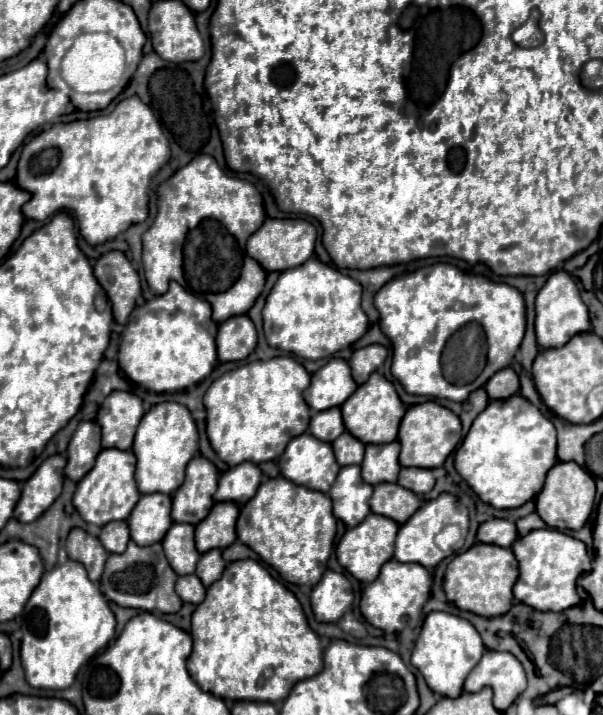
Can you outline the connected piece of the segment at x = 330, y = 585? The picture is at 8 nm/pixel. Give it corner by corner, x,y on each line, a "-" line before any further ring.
326,570
322,580
314,586
310,600
312,600
312,610
314,610
316,620
336,622
350,608
354,594
344,574

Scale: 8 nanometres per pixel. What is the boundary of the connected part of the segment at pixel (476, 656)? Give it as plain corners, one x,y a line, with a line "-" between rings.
430,612
416,640
416,646
412,652
412,664
420,670
426,684
432,688
432,692
438,692
448,698
456,698
462,694
464,678
478,664
484,650
486,648
478,630
466,618
460,618
448,612

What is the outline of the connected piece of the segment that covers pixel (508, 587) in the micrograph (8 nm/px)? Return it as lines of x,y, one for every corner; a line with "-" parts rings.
476,542
464,554
454,556
446,568
444,592
450,602
460,610
474,612
478,616
502,616
512,606
512,586
518,580
518,564
510,548
500,548
494,544

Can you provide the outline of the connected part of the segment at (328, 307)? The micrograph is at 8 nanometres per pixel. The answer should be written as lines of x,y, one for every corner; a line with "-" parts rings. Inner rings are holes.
310,258
298,268
284,270
266,298
262,310
264,336
270,346
306,360
330,358
354,344
368,330
368,316
360,306
362,286
330,264

